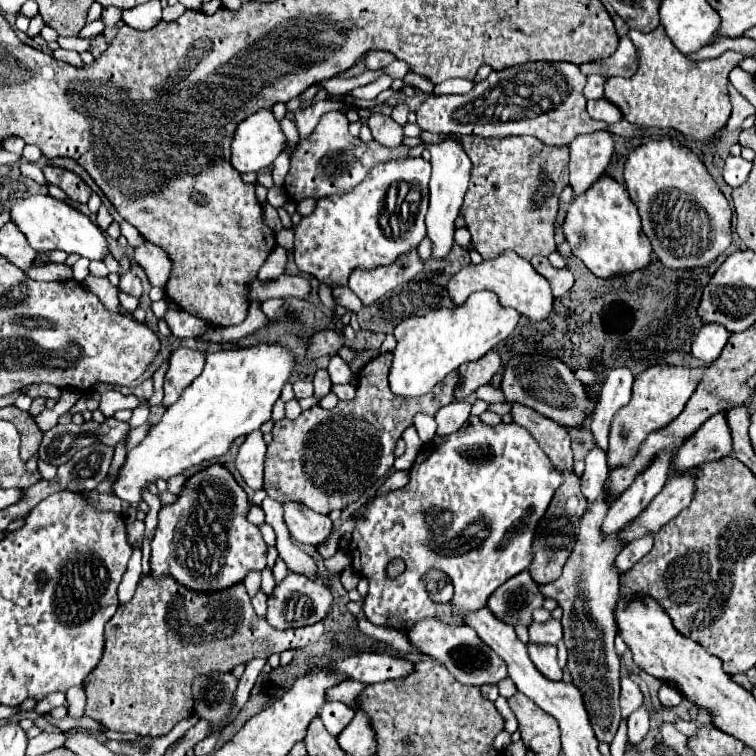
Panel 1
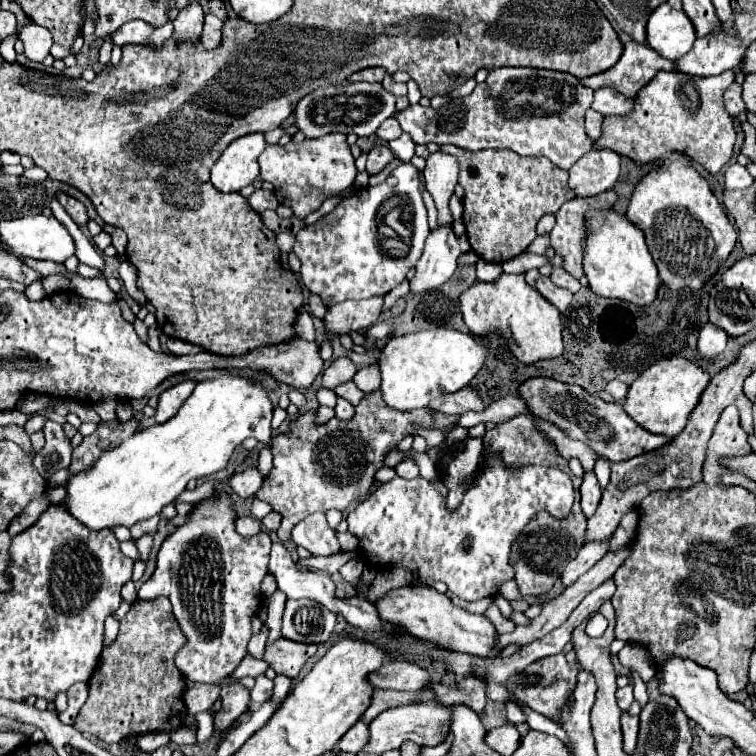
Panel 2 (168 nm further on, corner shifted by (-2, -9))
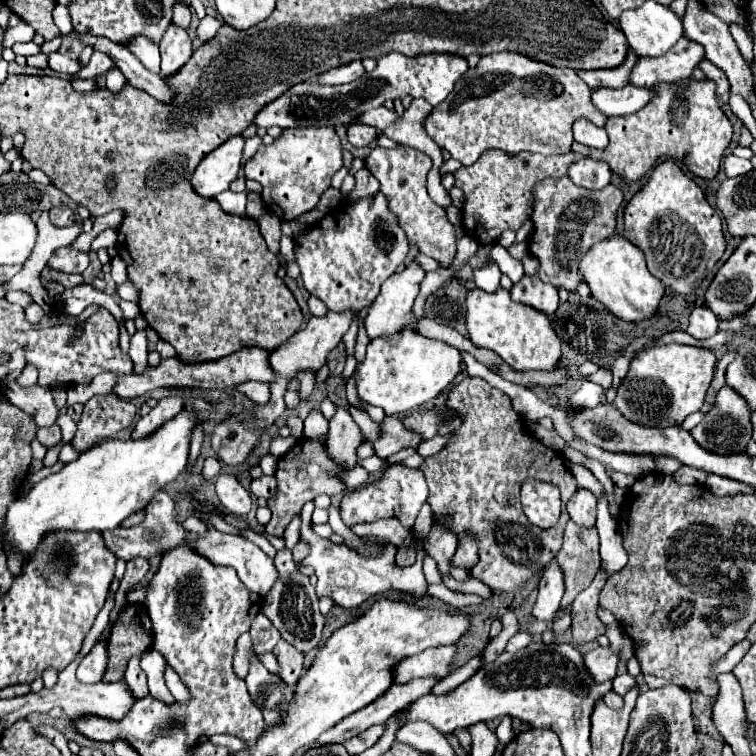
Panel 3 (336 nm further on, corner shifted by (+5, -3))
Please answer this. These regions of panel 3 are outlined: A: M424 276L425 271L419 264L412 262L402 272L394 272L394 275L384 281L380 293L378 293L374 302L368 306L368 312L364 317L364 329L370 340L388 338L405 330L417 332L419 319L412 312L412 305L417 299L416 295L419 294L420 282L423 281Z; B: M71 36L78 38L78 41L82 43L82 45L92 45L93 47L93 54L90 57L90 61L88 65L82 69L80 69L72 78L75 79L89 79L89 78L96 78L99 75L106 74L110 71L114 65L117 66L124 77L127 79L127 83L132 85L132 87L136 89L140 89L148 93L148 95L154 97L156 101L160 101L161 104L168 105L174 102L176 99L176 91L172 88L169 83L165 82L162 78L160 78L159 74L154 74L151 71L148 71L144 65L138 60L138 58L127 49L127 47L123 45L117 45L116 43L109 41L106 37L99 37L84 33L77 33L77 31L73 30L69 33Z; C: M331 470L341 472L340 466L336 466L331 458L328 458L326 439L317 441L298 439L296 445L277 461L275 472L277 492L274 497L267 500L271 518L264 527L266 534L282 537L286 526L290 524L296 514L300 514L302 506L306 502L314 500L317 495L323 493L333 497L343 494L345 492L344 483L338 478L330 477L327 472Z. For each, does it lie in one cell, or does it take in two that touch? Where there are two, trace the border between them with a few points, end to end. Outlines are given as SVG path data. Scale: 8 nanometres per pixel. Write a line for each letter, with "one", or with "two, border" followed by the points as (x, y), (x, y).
A: one
B: two, border (94, 51), (99, 50), (103, 52), (115, 64)
C: one

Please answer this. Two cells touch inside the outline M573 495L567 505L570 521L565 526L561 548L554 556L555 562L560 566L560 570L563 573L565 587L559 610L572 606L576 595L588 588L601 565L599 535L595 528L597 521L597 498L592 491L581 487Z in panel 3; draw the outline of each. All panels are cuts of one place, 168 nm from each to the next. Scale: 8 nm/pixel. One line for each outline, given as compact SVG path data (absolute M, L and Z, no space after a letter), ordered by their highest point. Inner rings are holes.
M579 487L570 498L567 512L570 520L584 529L595 528L597 521L597 498L589 489Z
M571 520L563 532L563 543L554 556L564 580L564 596L559 610L572 606L578 593L592 583L601 565L596 528L584 529Z

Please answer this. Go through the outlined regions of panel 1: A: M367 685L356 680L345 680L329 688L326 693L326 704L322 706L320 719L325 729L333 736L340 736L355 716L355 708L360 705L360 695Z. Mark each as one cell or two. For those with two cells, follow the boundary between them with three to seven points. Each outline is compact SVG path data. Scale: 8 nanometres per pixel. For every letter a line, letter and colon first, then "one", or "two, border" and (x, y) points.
A: two, border (326, 701), (341, 701), (354, 709)

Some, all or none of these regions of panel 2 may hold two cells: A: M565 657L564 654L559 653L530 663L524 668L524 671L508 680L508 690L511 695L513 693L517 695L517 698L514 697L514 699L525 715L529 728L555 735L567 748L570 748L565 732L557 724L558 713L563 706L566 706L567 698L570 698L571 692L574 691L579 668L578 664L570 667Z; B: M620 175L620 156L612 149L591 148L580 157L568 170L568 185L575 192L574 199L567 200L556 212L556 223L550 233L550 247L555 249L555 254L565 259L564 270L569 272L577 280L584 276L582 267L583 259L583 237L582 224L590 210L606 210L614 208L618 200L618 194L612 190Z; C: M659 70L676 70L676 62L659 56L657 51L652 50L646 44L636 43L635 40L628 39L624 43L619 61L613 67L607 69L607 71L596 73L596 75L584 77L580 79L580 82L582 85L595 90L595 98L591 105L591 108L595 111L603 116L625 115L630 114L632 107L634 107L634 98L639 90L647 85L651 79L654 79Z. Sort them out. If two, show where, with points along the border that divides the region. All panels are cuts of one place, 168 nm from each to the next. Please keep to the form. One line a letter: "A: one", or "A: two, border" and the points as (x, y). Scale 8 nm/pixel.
A: two, border (516, 701), (521, 701), (530, 709), (544, 714), (556, 723)
B: two, border (611, 189), (609, 188), (590, 196), (575, 196)
C: two, border (595, 90), (601, 86), (610, 86), (633, 99)

